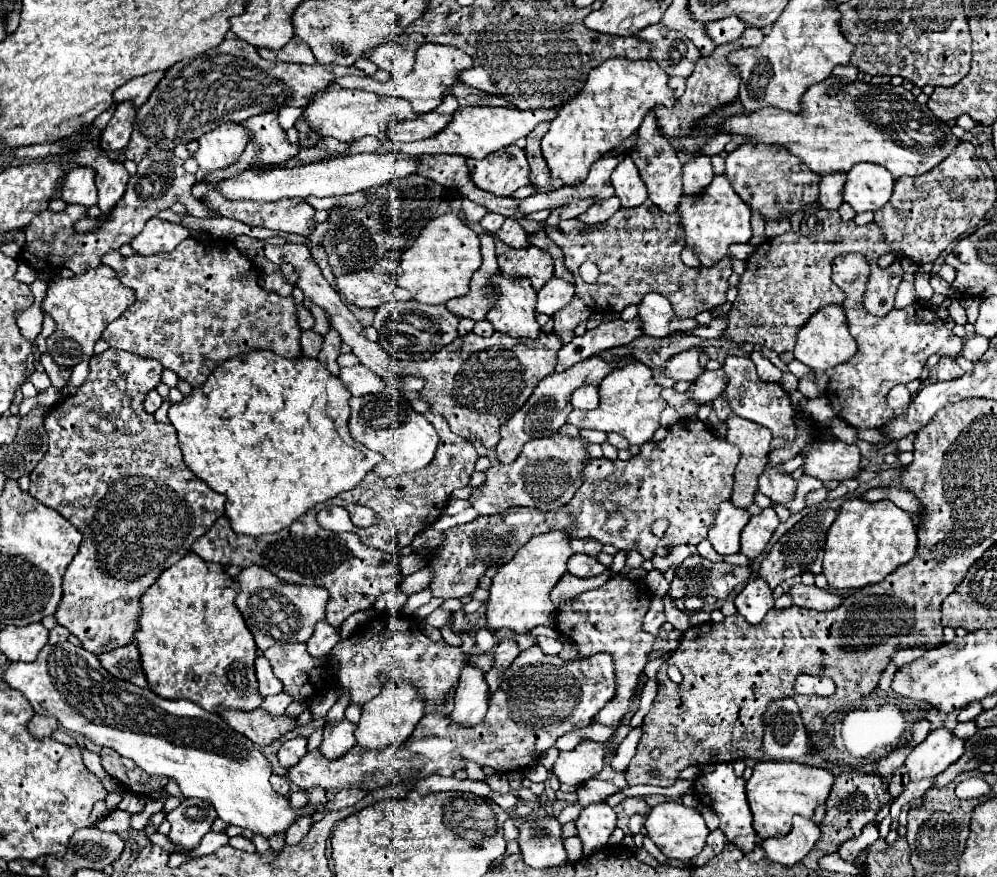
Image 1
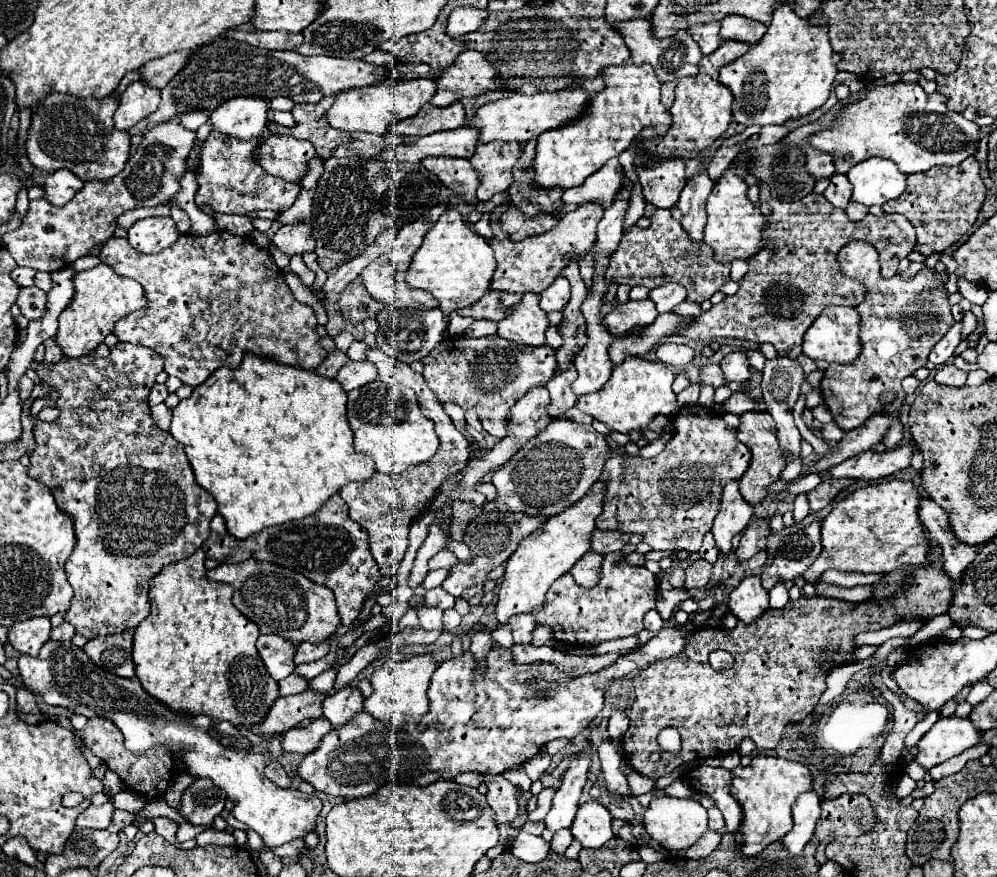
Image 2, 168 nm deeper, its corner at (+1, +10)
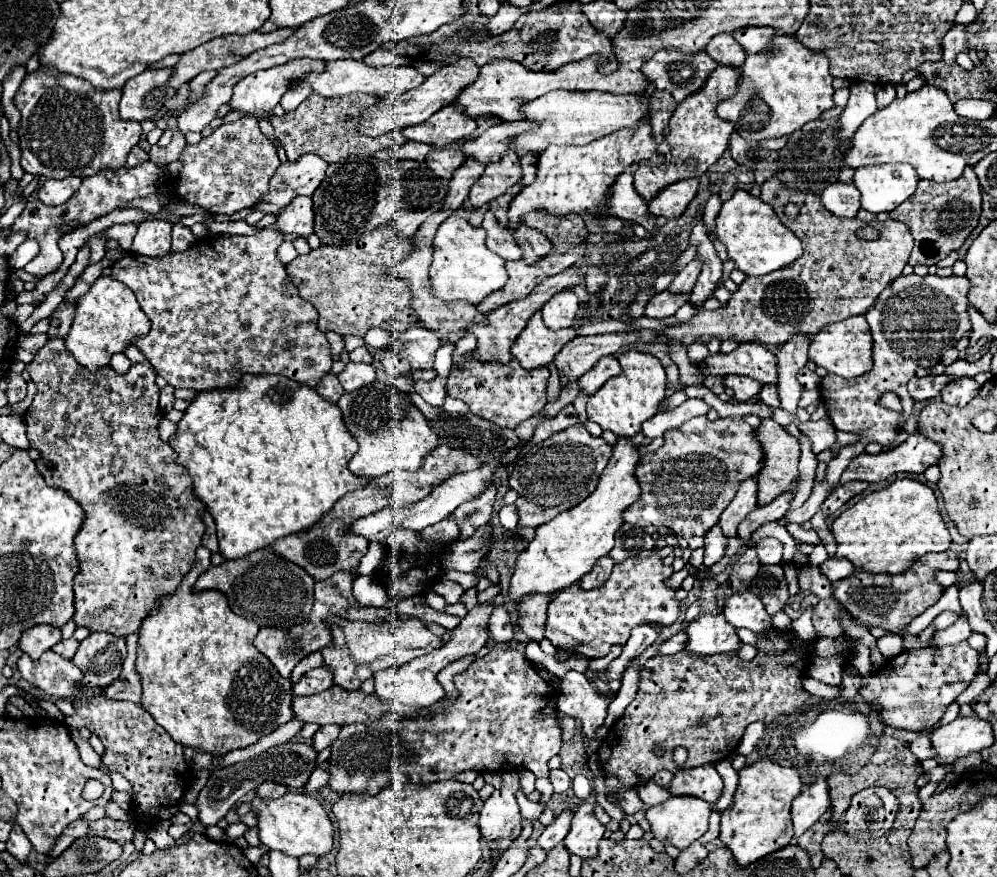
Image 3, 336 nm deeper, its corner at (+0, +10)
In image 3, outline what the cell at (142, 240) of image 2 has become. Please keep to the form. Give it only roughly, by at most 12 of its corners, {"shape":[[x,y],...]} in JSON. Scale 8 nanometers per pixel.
{"shape":[[171,222],[139,224],[131,250],[163,256],[171,250]]}

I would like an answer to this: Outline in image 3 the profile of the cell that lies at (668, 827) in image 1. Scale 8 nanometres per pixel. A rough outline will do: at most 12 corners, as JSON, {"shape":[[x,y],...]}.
{"shape":[[671,796],[645,812],[659,842],[685,850],[707,832],[711,804]]}

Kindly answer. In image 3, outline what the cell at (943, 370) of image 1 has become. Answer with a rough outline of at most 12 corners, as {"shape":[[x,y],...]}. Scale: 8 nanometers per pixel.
{"shape":[[967,376],[953,378],[941,390],[941,400],[965,406],[979,392]]}

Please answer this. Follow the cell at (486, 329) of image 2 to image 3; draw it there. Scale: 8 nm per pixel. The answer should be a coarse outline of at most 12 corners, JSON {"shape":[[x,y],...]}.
{"shape":[[469,332],[455,344],[453,364],[461,362],[461,356],[475,350],[477,338]]}

